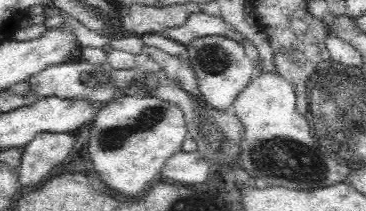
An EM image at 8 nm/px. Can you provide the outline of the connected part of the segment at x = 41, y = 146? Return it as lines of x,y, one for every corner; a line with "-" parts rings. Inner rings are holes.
40,133
37,134
24,148
17,167
18,181
27,185
41,183
49,171
63,163
72,153
75,137
69,133

